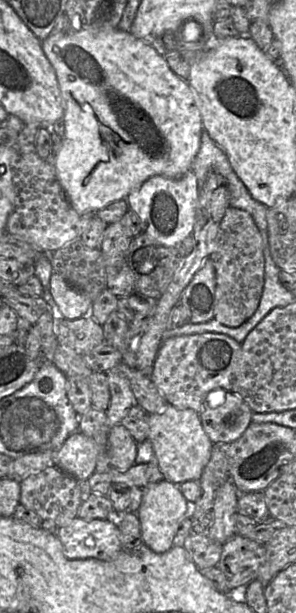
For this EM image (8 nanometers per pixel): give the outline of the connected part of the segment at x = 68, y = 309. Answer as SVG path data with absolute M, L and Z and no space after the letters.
M53 271L49 286L51 295L64 318L78 319L90 310L92 299L70 286L60 274Z

